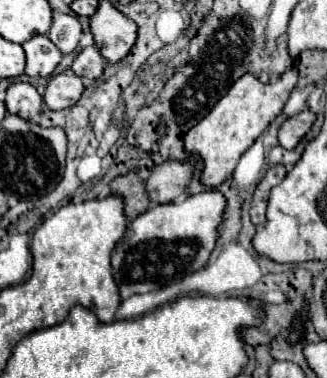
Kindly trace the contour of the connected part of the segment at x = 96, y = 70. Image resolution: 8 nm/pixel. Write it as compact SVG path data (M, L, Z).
M95 46L83 48L71 64L71 70L81 78L99 78L103 74L103 56Z

